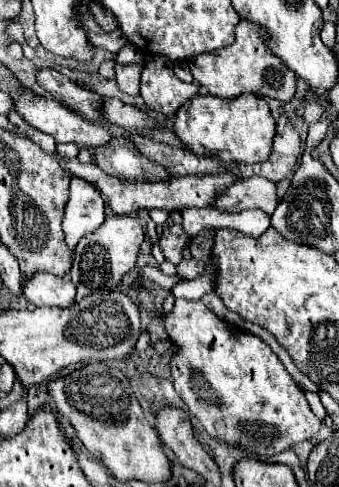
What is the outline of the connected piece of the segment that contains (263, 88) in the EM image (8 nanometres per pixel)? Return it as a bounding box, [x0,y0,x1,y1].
[189,20,297,102]

